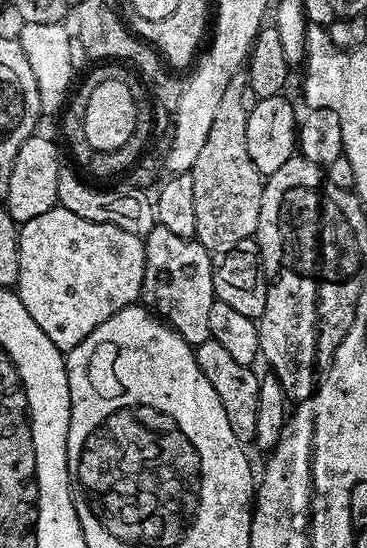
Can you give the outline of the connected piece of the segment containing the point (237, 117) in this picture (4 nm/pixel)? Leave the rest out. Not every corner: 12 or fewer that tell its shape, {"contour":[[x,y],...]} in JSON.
{"contour":[[247,73],[218,103],[190,171],[195,239],[255,235],[265,179],[246,149]]}

